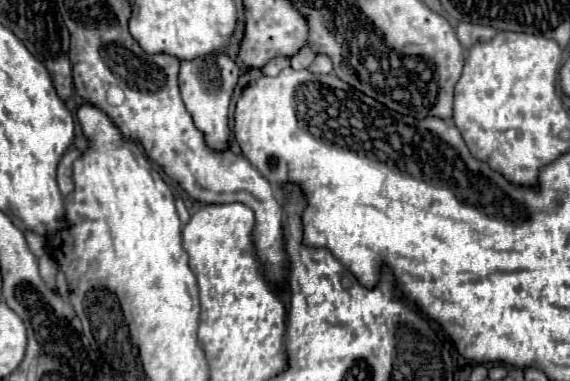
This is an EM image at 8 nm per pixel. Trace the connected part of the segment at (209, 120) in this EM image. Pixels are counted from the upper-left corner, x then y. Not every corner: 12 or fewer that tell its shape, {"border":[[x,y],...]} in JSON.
{"border":[[227,54],[181,62],[179,88],[205,144],[229,150],[245,74]]}

